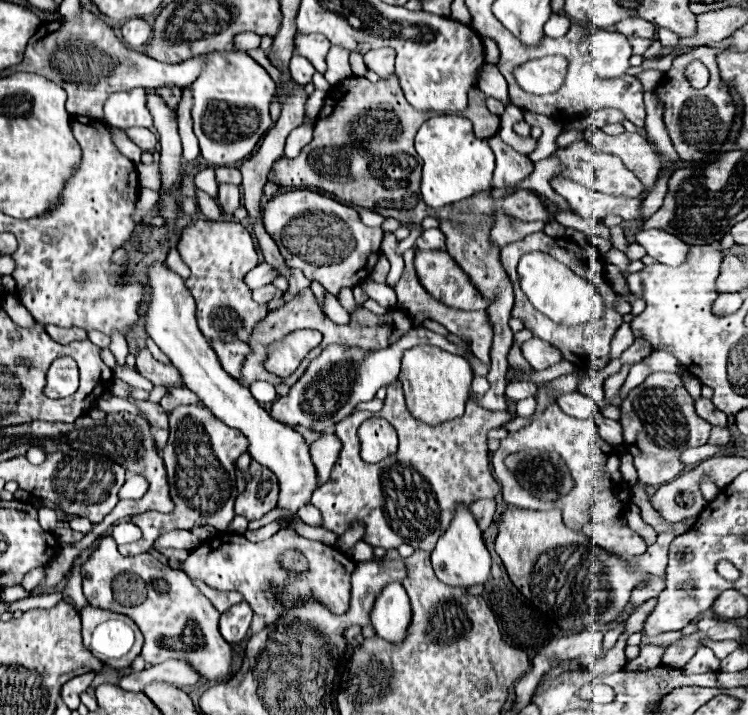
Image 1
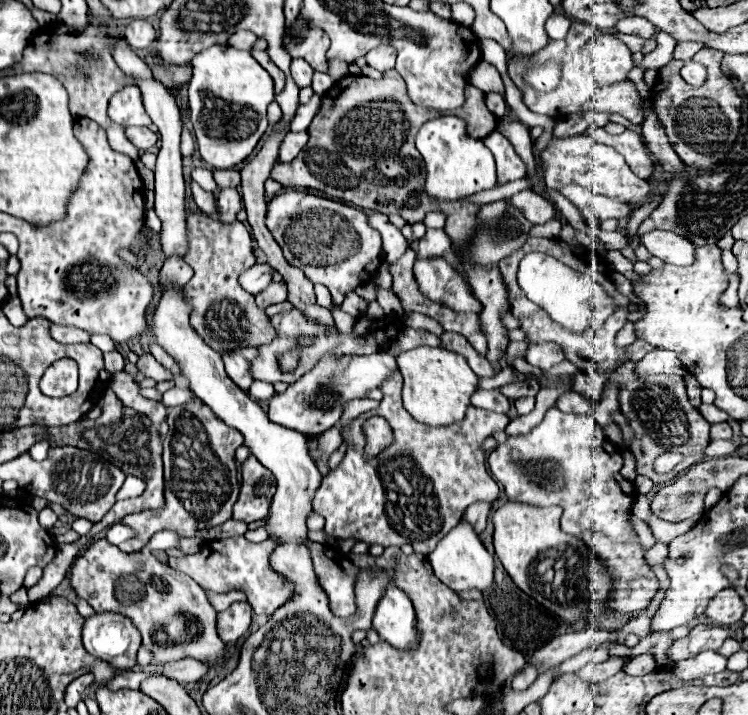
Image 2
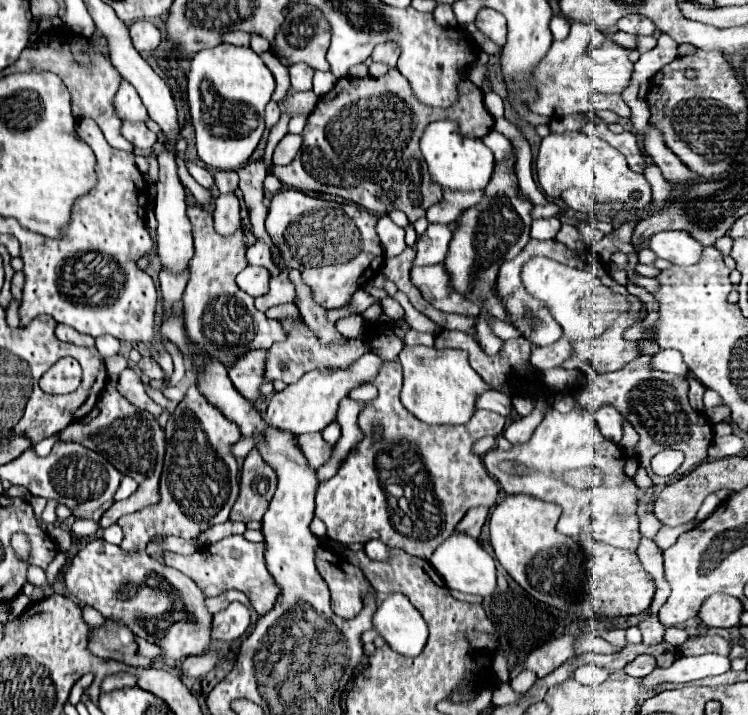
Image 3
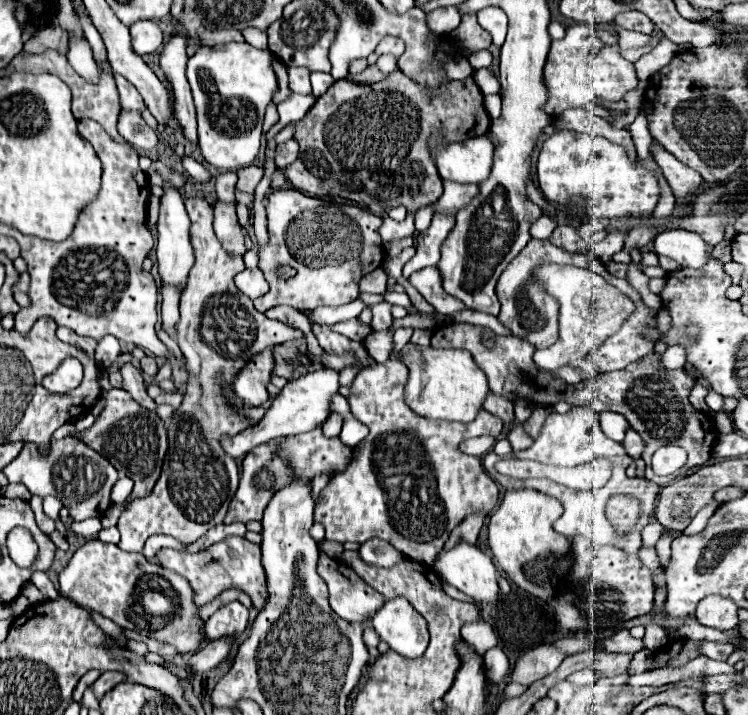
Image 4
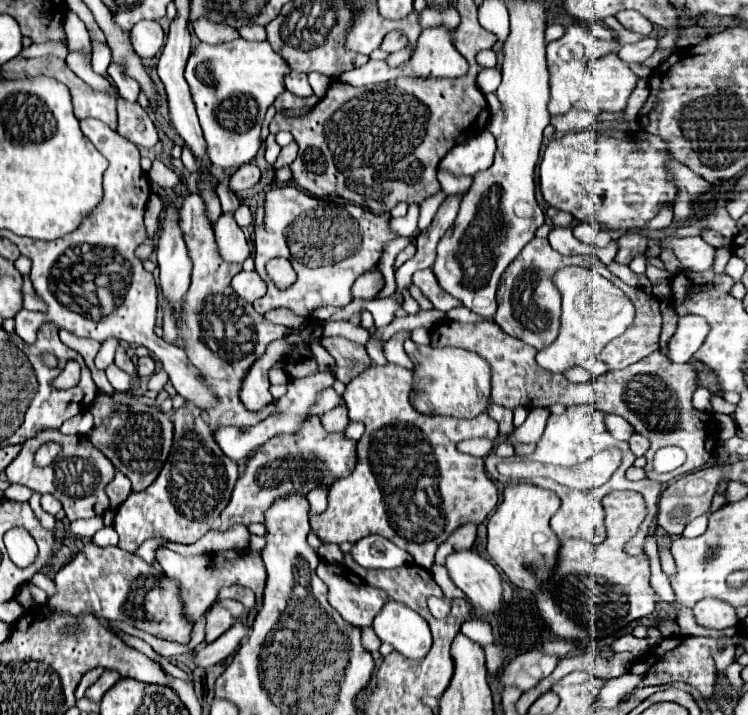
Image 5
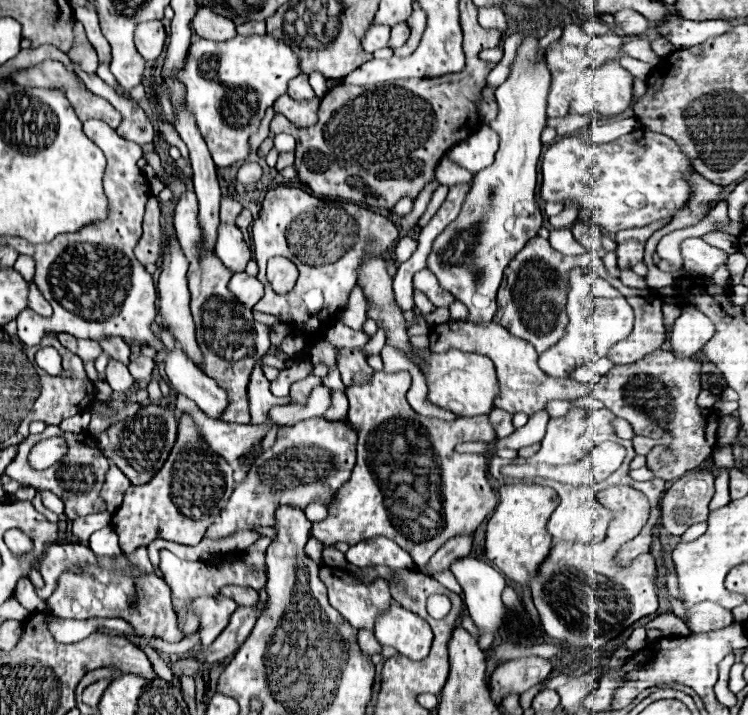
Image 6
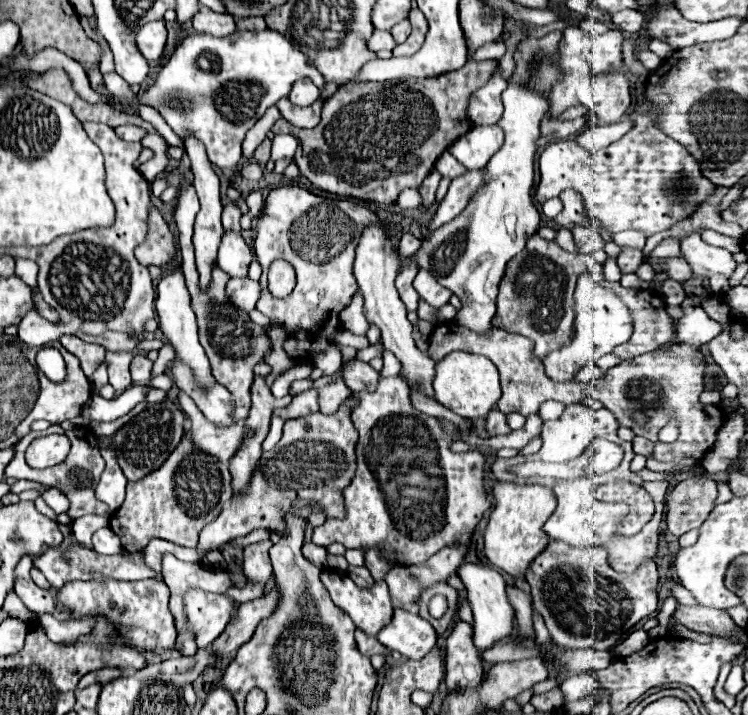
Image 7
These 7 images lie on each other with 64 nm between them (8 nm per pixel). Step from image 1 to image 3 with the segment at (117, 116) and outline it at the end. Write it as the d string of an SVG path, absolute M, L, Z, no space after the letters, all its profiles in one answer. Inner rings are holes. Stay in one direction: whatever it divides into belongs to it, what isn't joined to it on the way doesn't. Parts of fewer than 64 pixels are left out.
M126 80L120 82L120 88L114 96L114 106L116 106L116 114L122 120L130 120L130 122L144 122L148 118L148 112L140 100L140 96L136 94L134 86L128 84Z

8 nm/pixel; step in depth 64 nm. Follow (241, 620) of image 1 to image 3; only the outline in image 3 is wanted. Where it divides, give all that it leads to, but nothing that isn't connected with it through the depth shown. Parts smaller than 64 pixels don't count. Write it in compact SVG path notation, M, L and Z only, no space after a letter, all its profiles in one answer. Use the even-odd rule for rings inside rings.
M232 602L228 608L212 616L212 638L216 640L234 640L246 632L250 626L250 610L240 602Z

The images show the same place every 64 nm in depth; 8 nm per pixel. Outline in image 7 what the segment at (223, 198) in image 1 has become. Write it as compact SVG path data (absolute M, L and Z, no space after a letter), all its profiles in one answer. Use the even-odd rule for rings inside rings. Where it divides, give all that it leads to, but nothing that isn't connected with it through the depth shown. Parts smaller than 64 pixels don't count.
M226 232L218 250L218 268L224 270L230 278L246 278L248 264L254 260L250 248L244 244L244 238L236 232Z

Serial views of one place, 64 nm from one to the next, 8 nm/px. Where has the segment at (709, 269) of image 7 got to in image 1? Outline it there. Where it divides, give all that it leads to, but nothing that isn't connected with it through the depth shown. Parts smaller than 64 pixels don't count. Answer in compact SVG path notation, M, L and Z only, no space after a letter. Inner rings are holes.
M640 230L636 234L636 242L646 248L648 256L668 266L684 264L690 252L690 246L686 242L664 230Z

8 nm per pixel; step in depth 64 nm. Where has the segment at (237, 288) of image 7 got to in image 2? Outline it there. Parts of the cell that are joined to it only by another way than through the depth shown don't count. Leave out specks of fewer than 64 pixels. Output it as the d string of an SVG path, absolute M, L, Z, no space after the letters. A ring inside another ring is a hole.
M256 264L256 266L248 268L248 270L244 270L244 272L240 274L238 282L240 282L240 286L242 286L244 290L248 290L252 296L256 296L256 294L260 294L262 290L266 290L268 284L272 282L272 268L270 268L270 266L260 266L260 264Z

